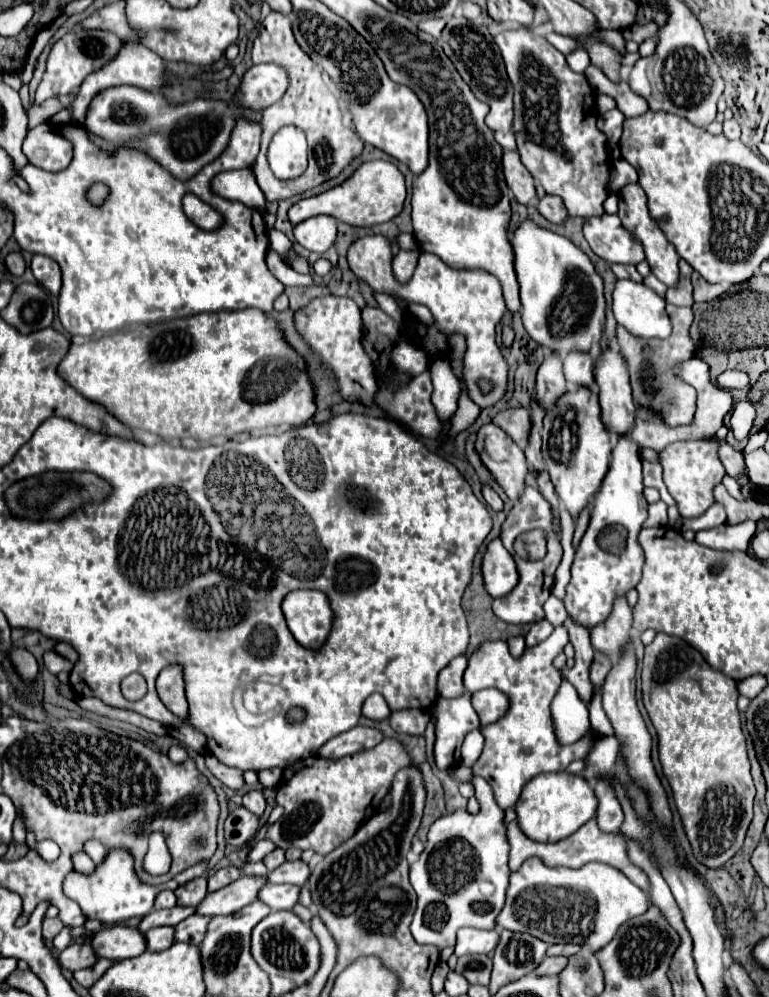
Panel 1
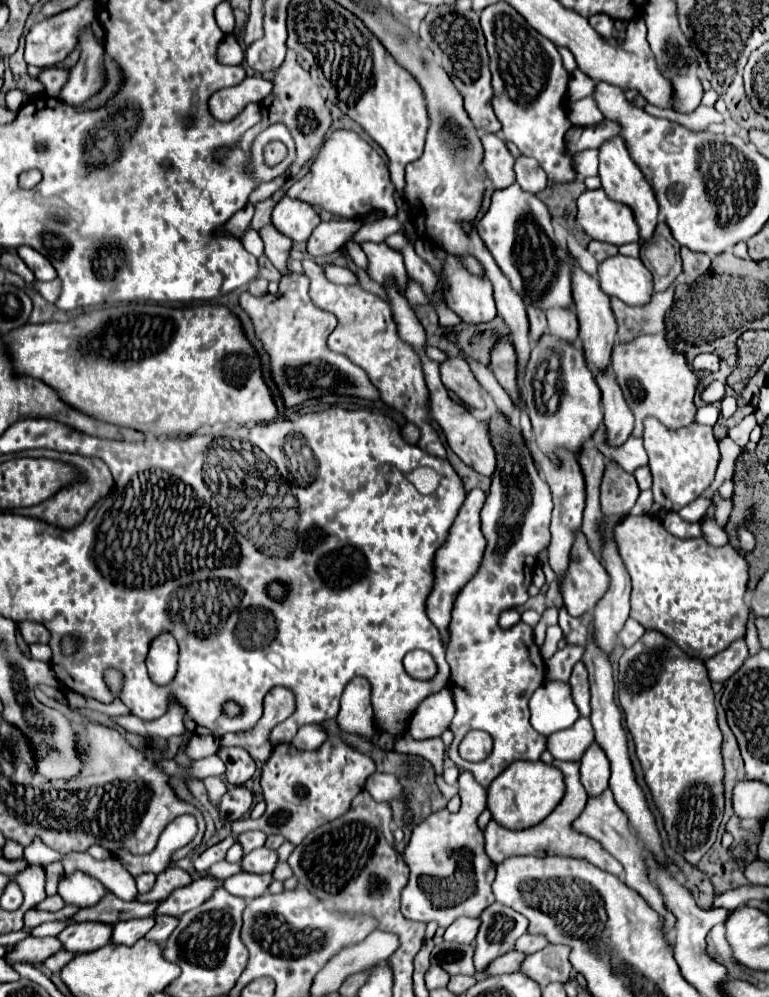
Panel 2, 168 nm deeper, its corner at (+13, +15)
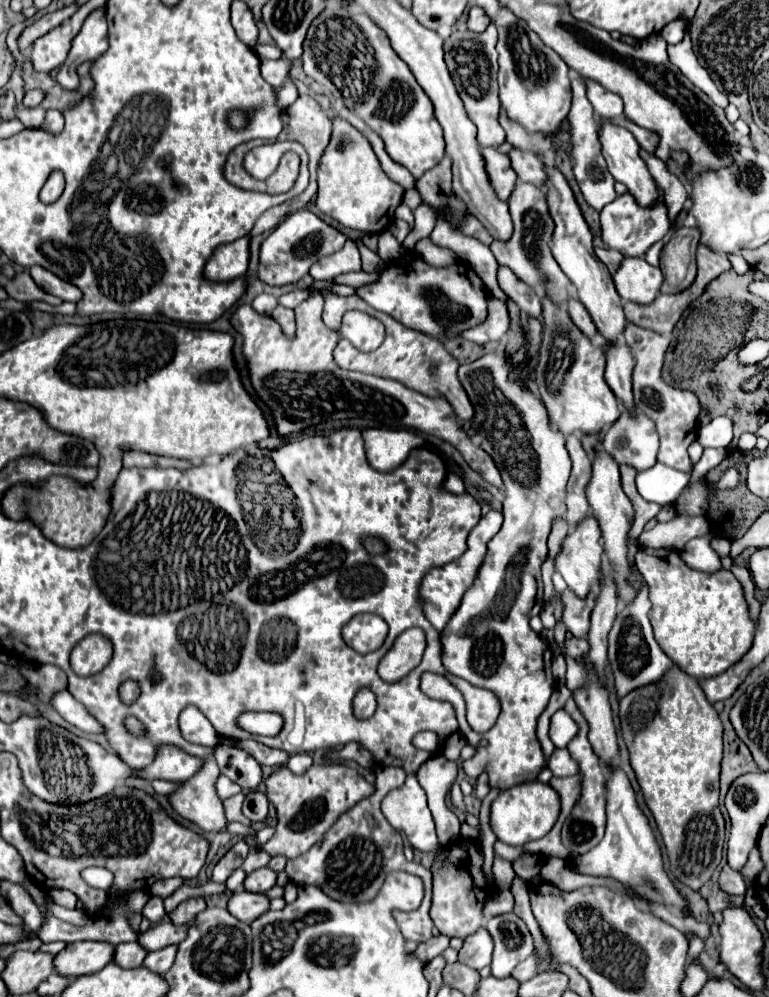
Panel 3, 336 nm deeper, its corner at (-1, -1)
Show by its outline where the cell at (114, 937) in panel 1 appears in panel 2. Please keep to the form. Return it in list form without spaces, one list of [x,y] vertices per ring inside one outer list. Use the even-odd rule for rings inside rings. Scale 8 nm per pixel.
[[[82,922],[82,924],[68,924],[58,936],[62,948],[74,954],[84,954],[102,948],[112,938],[112,928],[100,922]]]

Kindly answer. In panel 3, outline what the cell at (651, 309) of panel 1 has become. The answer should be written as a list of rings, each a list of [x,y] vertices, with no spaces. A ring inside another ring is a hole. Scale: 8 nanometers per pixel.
[[[624,258],[614,274],[614,284],[622,300],[646,306],[652,304],[660,292],[662,272],[644,258]]]

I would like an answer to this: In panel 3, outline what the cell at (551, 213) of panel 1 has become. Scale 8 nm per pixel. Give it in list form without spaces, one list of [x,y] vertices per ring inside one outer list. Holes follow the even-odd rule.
[[[518,148],[510,150],[510,160],[512,160],[512,168],[518,174],[520,182],[530,182],[534,186],[538,186],[542,192],[546,192],[546,180],[548,174],[544,170],[544,164],[540,158],[536,158],[530,152],[522,152]]]

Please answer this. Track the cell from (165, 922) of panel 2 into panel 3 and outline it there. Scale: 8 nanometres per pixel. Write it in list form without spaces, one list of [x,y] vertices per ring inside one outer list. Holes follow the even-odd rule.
[[[172,944],[172,946],[168,946],[168,948],[150,952],[150,954],[146,956],[146,960],[144,960],[144,966],[146,966],[148,970],[152,970],[152,972],[160,972],[160,974],[164,974],[164,972],[168,972],[170,966],[174,964],[176,950],[178,950],[178,946]]]

